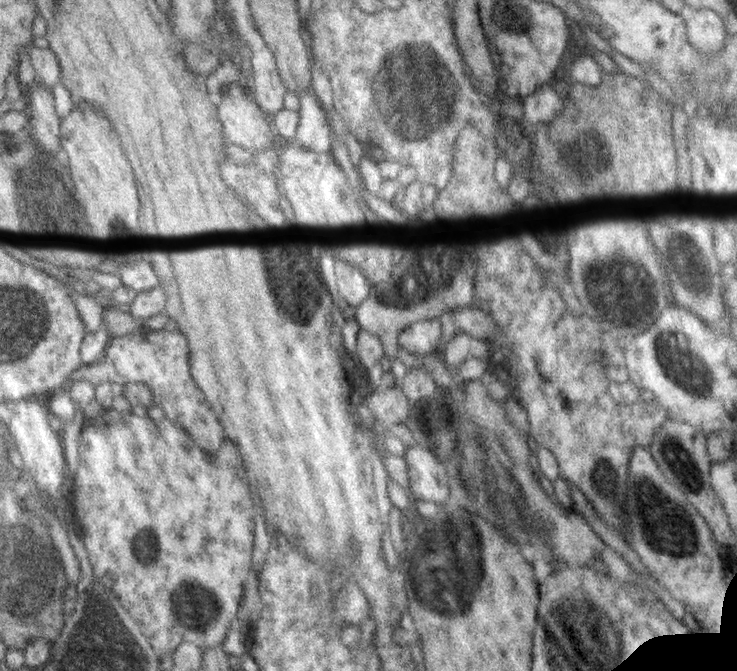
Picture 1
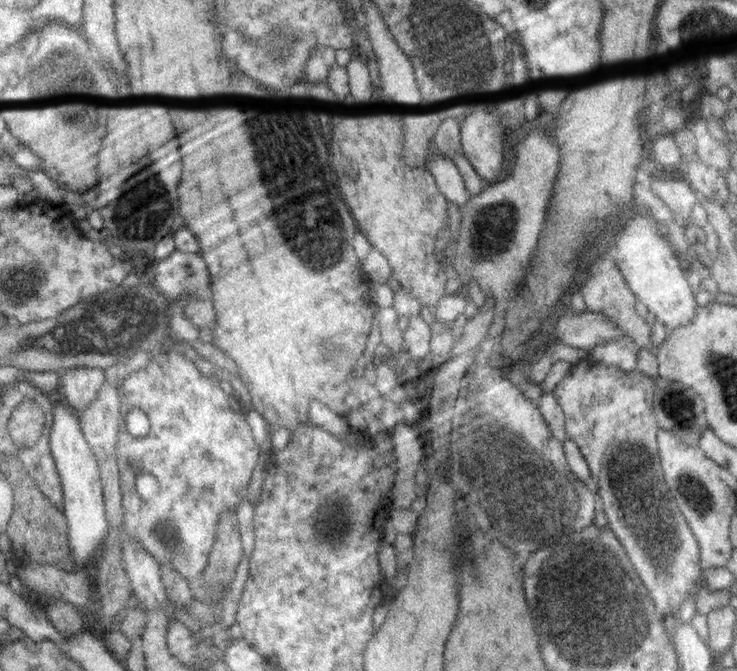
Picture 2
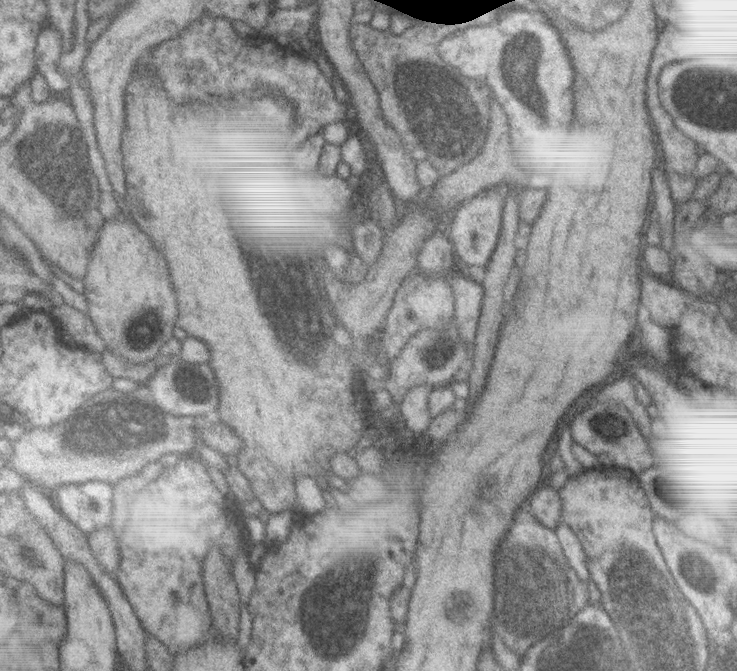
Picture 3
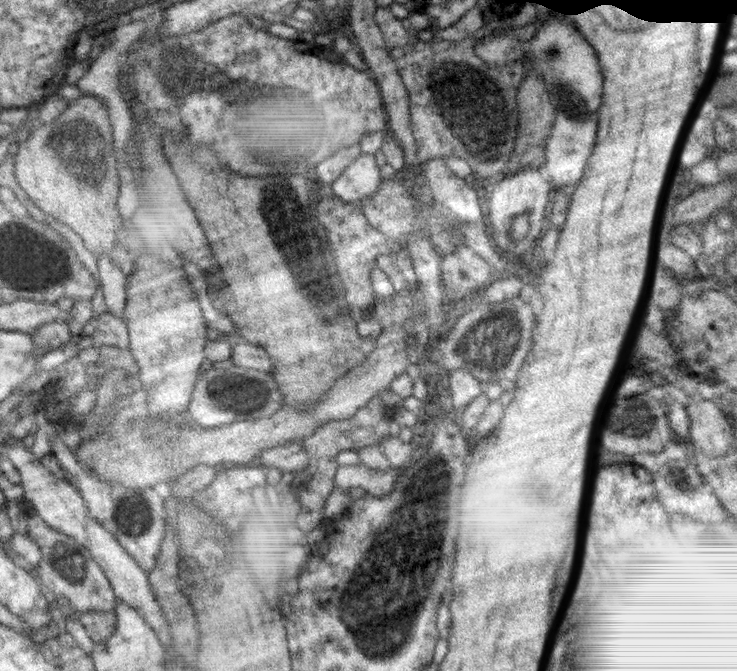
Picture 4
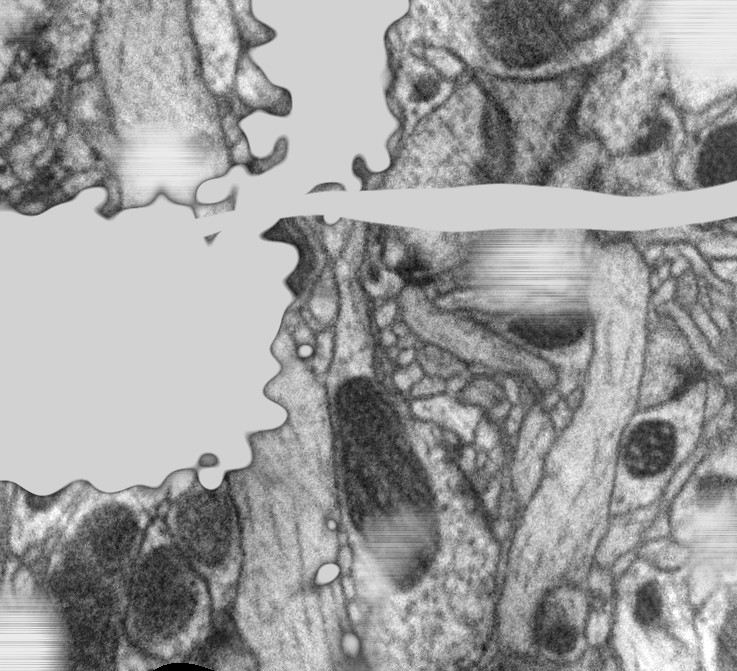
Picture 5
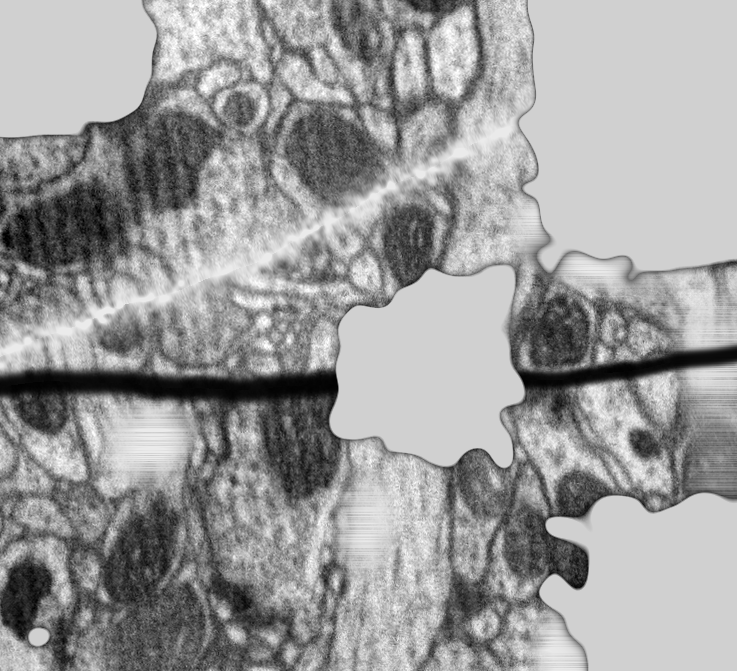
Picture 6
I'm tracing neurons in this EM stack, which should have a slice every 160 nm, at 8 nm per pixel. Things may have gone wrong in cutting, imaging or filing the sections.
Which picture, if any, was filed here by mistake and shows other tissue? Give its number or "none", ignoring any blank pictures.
none

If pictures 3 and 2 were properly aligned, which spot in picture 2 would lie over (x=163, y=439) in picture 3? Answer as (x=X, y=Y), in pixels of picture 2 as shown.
(x=165, y=331)

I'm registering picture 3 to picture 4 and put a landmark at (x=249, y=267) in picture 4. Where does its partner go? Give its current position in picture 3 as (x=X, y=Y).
(x=214, y=262)

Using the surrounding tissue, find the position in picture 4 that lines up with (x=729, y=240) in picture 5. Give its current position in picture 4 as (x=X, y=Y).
(x=52, y=309)

